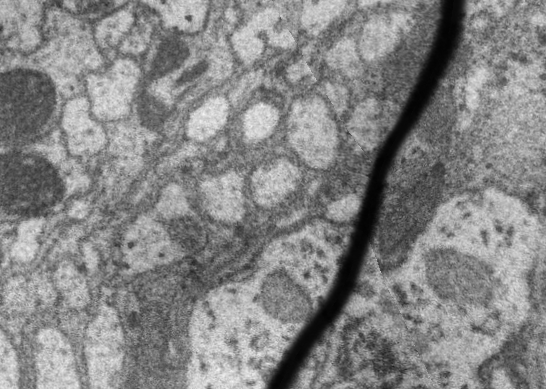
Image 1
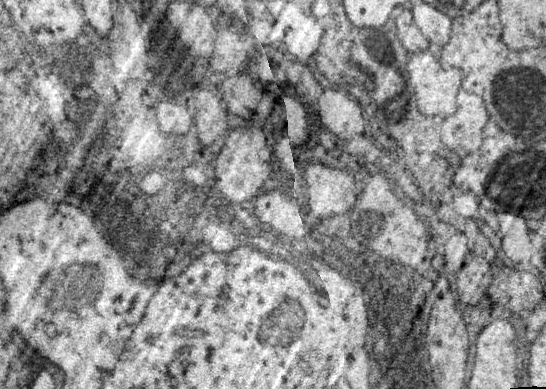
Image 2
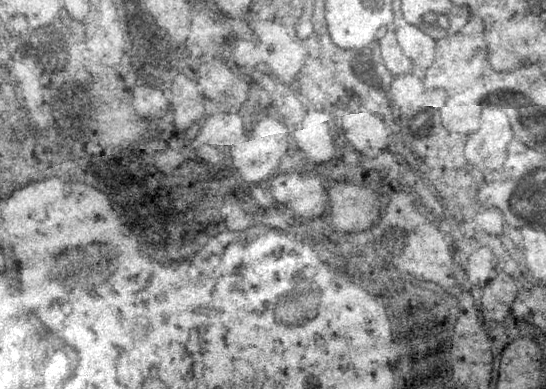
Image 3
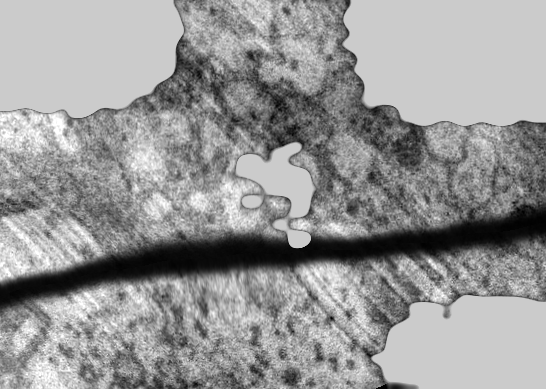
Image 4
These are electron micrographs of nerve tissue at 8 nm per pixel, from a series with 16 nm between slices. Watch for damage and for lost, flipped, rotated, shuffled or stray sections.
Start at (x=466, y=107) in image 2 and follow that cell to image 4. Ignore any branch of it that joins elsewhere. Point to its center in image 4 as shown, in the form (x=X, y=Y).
(x=473, y=182)

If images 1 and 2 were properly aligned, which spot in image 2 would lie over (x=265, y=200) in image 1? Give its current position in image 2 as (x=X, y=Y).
(x=296, y=229)

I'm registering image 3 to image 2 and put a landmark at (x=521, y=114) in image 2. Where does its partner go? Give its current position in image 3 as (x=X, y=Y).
(x=545, y=129)

